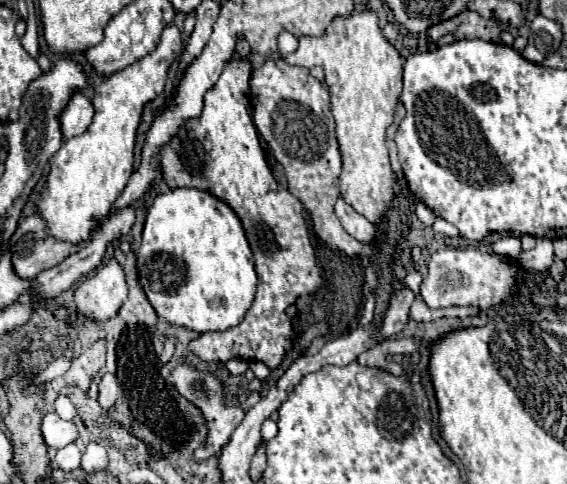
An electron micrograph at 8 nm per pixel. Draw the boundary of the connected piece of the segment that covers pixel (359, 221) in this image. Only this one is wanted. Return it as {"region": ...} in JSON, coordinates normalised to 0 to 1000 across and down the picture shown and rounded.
{"region":[[[596,409],[593,417],[593,446],[603,459],[607,475],[624,488],[635,500],[653,500],[660,488],[660,463],[653,463],[638,442],[631,442],[617,421],[607,417],[607,409]]]}

